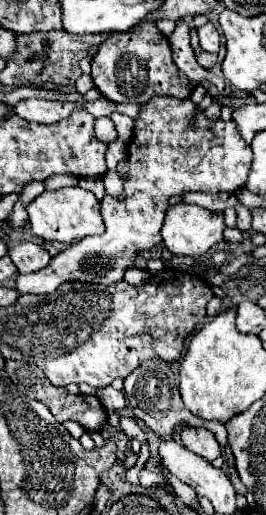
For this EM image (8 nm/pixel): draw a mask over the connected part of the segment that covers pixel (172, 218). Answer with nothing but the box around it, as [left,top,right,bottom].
[162,203,226,259]

